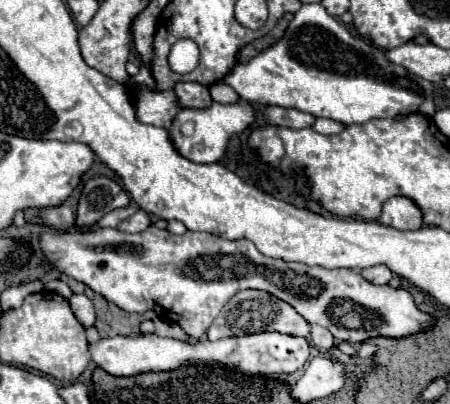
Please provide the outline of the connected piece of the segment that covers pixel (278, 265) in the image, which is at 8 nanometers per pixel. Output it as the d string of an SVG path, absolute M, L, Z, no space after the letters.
M148 226L140 234L126 234L116 228L102 228L96 232L78 232L78 234L42 234L42 250L46 252L48 262L62 270L64 274L84 282L96 294L102 294L108 302L120 306L126 312L146 312L156 310L164 320L176 322L192 338L202 338L208 326L214 322L224 304L240 290L256 288L270 292L272 296L288 302L308 324L324 326L332 336L342 342L362 344L374 336L402 338L432 326L432 318L420 312L414 304L414 298L404 288L392 288L388 284L376 286L362 278L360 272L348 268L328 270L322 266L304 266L300 262L284 262L282 258L264 256L250 240L226 240L210 232L184 232L182 236L172 236L170 232Z

